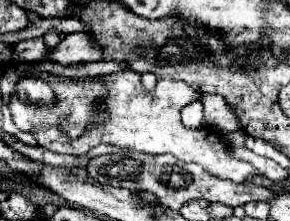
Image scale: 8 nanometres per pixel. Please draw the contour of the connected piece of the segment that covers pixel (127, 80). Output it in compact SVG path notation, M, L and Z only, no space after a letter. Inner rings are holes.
M115 72L101 76L107 82L107 98L95 106L95 126L87 126L87 134L77 140L69 140L67 134L59 130L59 126L39 126L33 130L37 144L57 152L57 154L75 154L83 156L97 144L115 144L125 150L139 150L147 154L173 154L183 162L193 162L203 166L215 178L243 182L249 176L257 176L259 172L245 162L231 160L227 154L227 144L215 130L189 130L181 124L181 110L200 94L181 80L165 78L157 80L153 92L145 92L141 86L141 76L133 72Z

